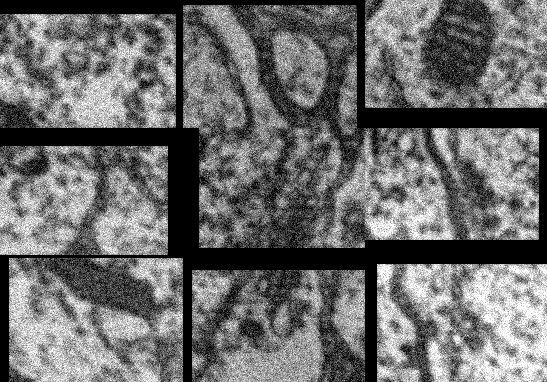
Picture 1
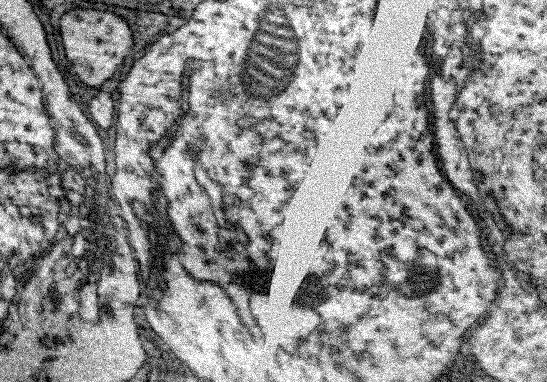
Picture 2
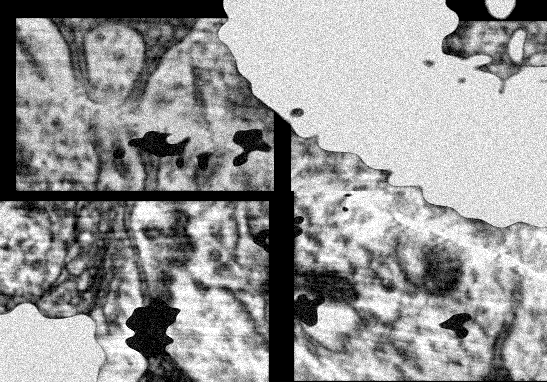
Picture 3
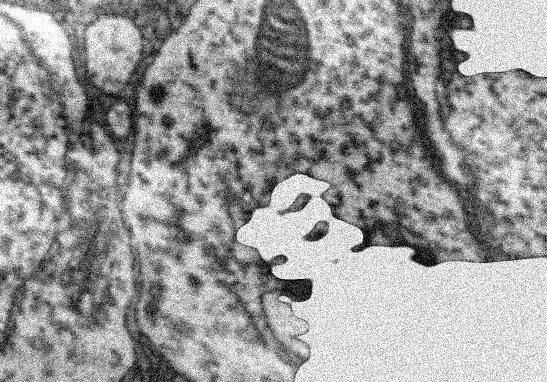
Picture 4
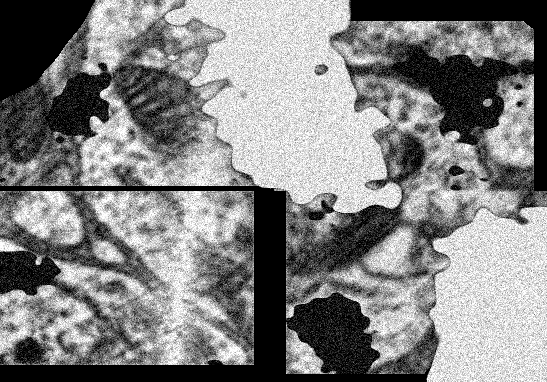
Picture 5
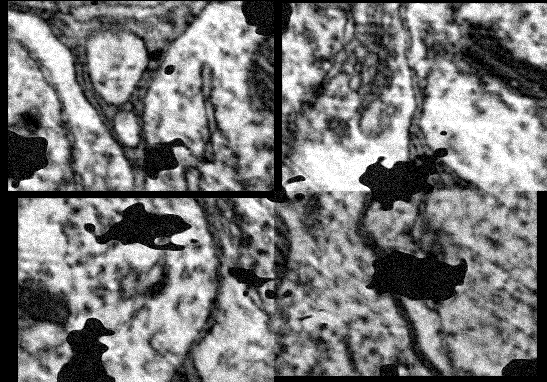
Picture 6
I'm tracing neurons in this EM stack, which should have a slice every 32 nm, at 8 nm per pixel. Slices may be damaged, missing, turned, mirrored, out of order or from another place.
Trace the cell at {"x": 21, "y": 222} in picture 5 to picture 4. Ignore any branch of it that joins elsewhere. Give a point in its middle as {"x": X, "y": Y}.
{"x": 114, "y": 47}

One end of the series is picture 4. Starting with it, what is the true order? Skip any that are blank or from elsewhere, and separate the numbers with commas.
4, 3, 2, 5, 1, 6

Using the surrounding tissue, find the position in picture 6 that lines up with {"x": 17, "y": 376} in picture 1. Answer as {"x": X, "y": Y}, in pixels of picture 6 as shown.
{"x": 458, "y": 178}

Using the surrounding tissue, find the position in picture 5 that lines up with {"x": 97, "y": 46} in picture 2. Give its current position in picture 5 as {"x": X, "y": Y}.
{"x": 49, "y": 214}

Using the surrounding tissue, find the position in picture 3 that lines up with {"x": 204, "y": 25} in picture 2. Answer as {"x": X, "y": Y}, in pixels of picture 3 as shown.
{"x": 207, "y": 34}

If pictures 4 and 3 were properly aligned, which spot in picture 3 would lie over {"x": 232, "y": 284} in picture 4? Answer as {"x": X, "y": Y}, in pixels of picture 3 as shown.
{"x": 238, "y": 290}

